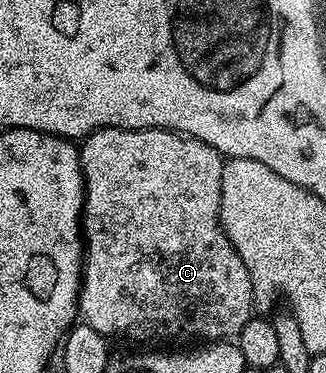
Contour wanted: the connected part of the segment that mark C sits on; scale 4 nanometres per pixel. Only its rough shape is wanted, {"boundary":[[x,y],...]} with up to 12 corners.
{"boundary":[[82,139],[78,313],[206,344],[253,316],[223,155]]}

